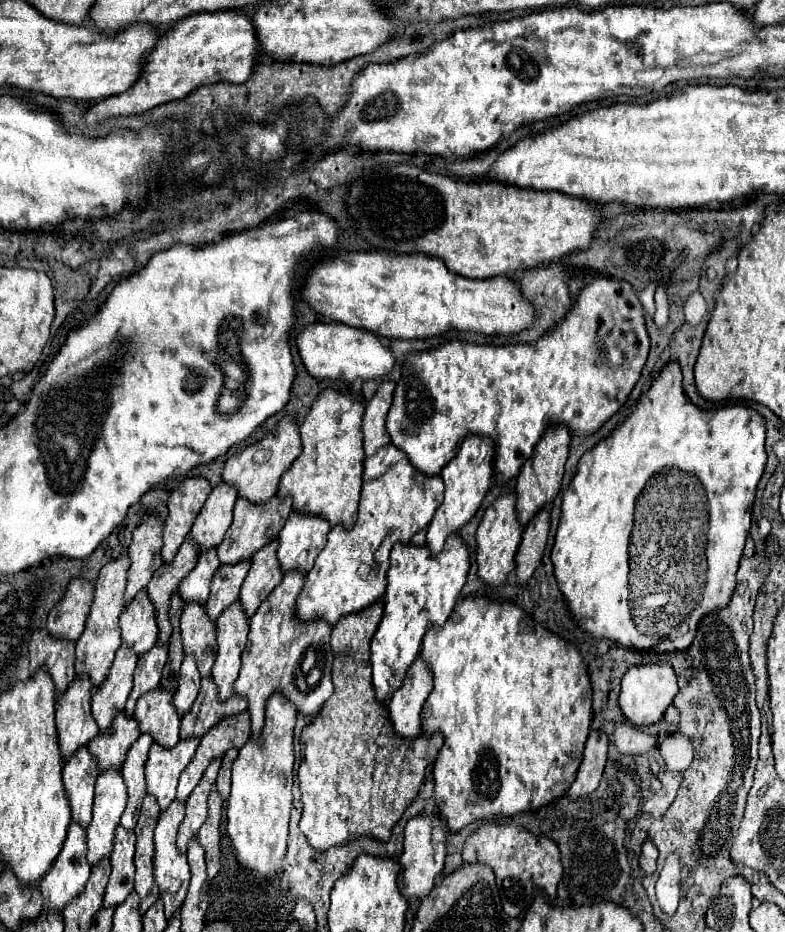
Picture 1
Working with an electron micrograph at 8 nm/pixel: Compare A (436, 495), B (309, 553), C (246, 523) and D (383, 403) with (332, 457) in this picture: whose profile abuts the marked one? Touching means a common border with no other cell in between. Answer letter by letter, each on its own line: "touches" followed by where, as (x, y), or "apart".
A: touches (358, 502)
B: touches (313, 514)
C: touches (285, 497)
D: touches (361, 431)

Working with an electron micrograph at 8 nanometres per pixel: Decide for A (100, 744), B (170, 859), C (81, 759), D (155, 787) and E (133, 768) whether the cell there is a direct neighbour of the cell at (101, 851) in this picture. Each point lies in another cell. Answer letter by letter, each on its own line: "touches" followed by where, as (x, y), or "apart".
A: touches (110, 769)
B: apart
C: touches (93, 799)
D: apart
E: touches (126, 793)

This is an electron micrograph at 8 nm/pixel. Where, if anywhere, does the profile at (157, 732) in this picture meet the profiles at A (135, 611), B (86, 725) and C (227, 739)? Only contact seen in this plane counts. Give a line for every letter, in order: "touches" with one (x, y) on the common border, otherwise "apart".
A: apart
B: apart
C: apart

